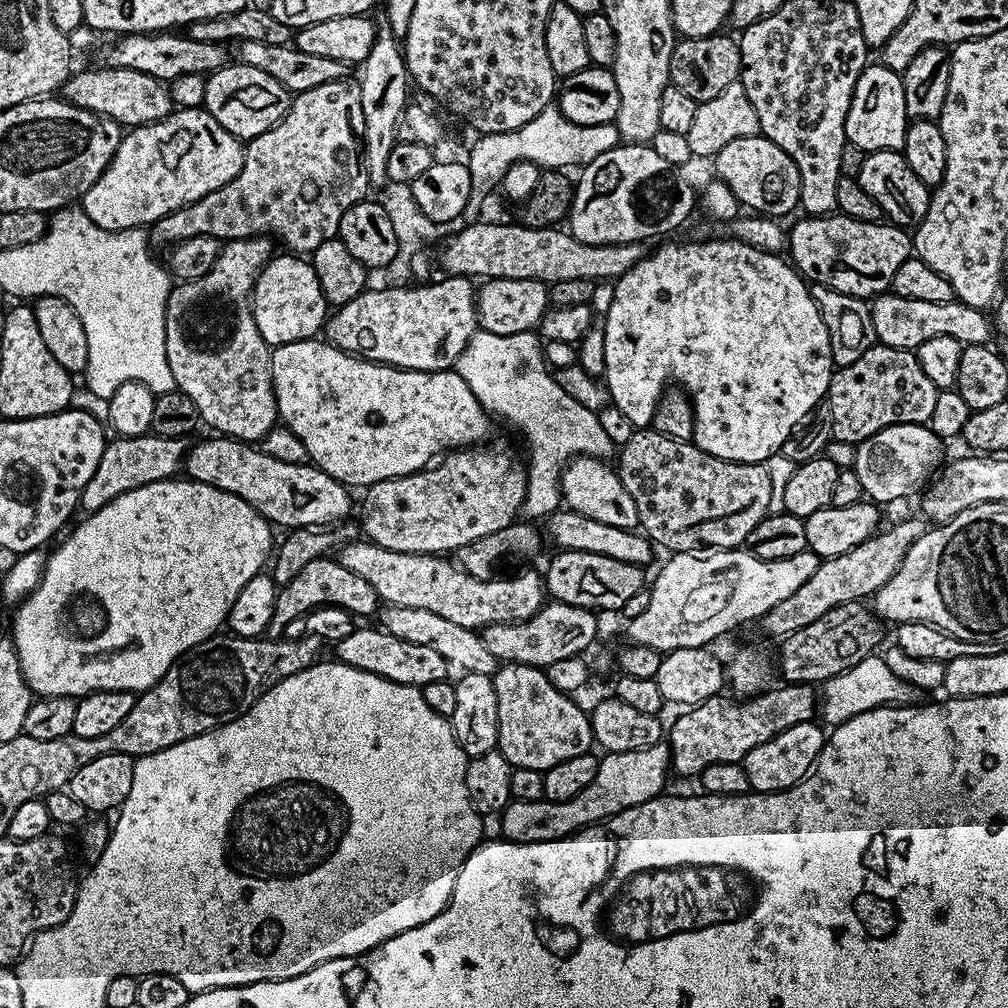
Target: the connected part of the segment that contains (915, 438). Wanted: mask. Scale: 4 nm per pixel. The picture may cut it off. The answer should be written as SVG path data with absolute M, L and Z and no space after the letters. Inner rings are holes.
M927 424L886 426L856 445L854 479L869 501L900 500L903 496L910 495L911 492L919 493L933 479L934 473L941 467L942 461L945 459L944 448L946 448L945 441L941 440L938 434L934 434Z

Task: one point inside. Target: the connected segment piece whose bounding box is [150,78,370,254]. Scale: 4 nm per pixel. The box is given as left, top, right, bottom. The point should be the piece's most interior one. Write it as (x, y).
(298, 178)

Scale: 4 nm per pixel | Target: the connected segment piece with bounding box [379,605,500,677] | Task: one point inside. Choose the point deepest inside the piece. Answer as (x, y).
(461, 646)

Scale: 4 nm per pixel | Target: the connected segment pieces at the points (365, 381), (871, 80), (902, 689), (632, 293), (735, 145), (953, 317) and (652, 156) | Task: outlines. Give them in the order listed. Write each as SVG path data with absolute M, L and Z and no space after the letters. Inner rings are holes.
M320 338L299 340L273 347L272 385L276 391L276 411L283 426L302 440L302 445L308 452L308 460L311 463L345 486L353 486L352 484L367 486L376 484L379 480L393 480L396 476L409 476L410 473L419 472L421 468L431 465L445 450L460 450L465 446L472 446L483 441L485 439L483 436L488 432L489 413L485 412L478 398L474 398L474 394L468 389L466 382L462 382L462 378L456 371L412 372L408 368L392 368L389 364L373 364L371 360L361 360L359 356L350 356L341 348L335 348L334 345Z
M879 62L869 63L858 78L850 102L846 118L847 143L860 147L866 154L882 150L900 150L904 147L904 135L909 123L906 98L902 95L901 73L885 68Z
M883 655L868 656L858 666L838 674L834 678L823 681L822 716L829 720L829 725L835 726L846 723L863 712L885 706L916 706L921 703L922 693L918 686L910 686L910 682L902 682L890 666L886 666ZM921 699L921 700L920 700Z
M735 238L723 239L704 240L701 244L664 244L653 252L651 249L634 267L626 270L626 274L622 274L620 279L615 281L614 302L610 302L610 310L602 320L604 325L602 380L608 386L611 403L619 412L626 414L626 418L630 418L633 429L636 430L651 425L656 405L666 391L667 380L677 380L675 383L691 399L695 427L700 430L720 428L720 448L718 447L720 457L734 462L762 464L771 461L772 452L779 453L783 449L784 443L796 431L801 421L819 405L816 403L819 400L821 403L827 397L828 384L834 371L830 354L830 334L826 334L826 322L822 322L822 314L818 314L818 306L812 297L811 287L783 255L763 252Z
M762 134L737 138L727 146L722 146L720 153L714 157L714 164L715 175L723 184L730 186L737 205L744 207L745 204L748 207L745 209L773 218L785 218L800 208L800 175L798 166L794 166L794 158L790 158L782 146Z
M888 290L875 297L870 307L877 341L891 348L915 350L922 342L939 336L949 336L962 345L988 344L994 336L994 324L985 309L966 306L955 298L945 304L918 302L918 298L902 298L897 292Z
M621 142L616 145L615 148L606 150L606 154L598 154L598 158L591 160L589 164L583 165L582 171L584 172L575 181L574 187L576 193L572 199L572 211L568 213L566 217L567 227L570 229L574 238L578 238L578 242L583 244L635 244L637 242L648 242L651 236L660 236L663 232L672 232L688 215L692 212L692 207L697 207L698 196L692 193L692 188L679 176L678 173L672 169L672 164L663 156L660 152L655 152L652 146L648 144L630 144L627 142Z

